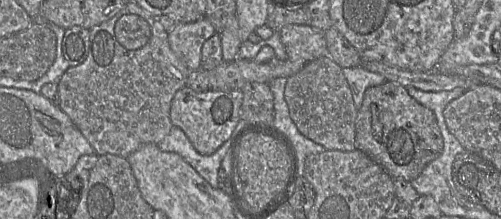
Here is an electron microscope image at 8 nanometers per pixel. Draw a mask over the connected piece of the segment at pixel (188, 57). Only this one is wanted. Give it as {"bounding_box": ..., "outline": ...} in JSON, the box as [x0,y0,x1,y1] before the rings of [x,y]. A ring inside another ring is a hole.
{"bounding_box":[168,17,217,71],"outline":[[[203,17],[194,22],[177,23],[168,33],[168,42],[181,62],[190,71],[195,71],[202,67],[203,43],[215,33],[217,32],[212,23]]]}

